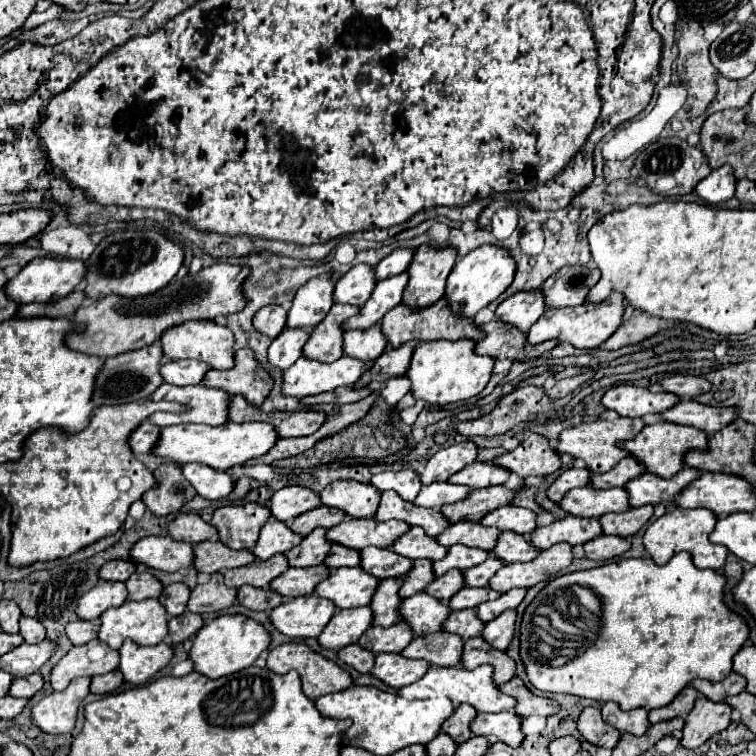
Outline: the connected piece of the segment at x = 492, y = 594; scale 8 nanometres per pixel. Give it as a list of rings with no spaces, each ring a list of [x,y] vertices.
[[[462,587],[450,601],[448,601],[448,607],[450,609],[468,609],[468,607],[476,607],[484,601],[492,601],[496,599],[500,593],[498,591],[492,591],[490,587]]]

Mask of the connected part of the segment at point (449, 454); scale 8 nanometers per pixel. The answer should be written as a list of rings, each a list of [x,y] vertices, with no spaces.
[[[472,441],[454,443],[450,447],[440,449],[428,459],[426,469],[420,473],[422,485],[430,485],[434,481],[446,481],[450,475],[474,463],[476,455],[478,455],[478,447]]]

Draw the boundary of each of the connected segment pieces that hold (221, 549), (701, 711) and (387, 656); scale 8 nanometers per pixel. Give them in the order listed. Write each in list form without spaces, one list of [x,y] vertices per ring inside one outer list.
[[[202,541],[194,545],[194,567],[198,573],[220,573],[222,569],[234,569],[234,567],[242,567],[252,563],[256,557],[252,557],[250,551],[234,551],[224,547],[224,543],[220,541]]]
[[[700,695],[694,709],[686,717],[680,745],[684,749],[698,749],[714,733],[720,733],[730,725],[730,715],[732,709],[726,703],[714,703]]]
[[[380,653],[374,657],[372,677],[380,679],[392,689],[400,689],[412,681],[418,681],[428,671],[428,667],[430,665],[420,659],[406,659],[398,653]]]

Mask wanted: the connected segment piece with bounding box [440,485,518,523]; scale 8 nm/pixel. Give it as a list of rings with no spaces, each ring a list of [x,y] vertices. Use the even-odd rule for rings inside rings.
[[[488,487],[488,489],[474,489],[468,499],[462,499],[460,503],[442,507],[440,513],[450,523],[458,521],[480,521],[486,513],[494,511],[496,507],[508,505],[518,489],[506,489],[506,487]]]

